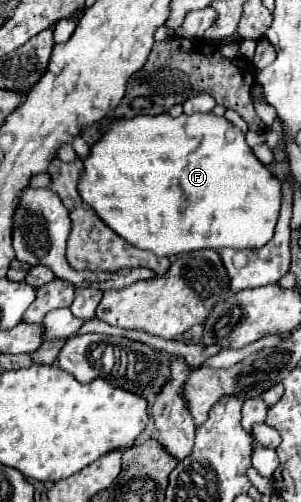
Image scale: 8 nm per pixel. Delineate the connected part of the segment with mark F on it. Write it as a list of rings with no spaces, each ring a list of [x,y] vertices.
[[[162,113],[162,115],[136,115],[132,119],[114,121],[102,133],[102,137],[90,147],[90,155],[84,159],[84,173],[80,175],[78,193],[92,207],[92,211],[130,245],[152,251],[154,255],[178,255],[178,253],[188,253],[188,251],[196,251],[196,249],[206,249],[206,247],[210,247],[210,249],[222,249],[222,247],[248,249],[248,247],[252,247],[254,249],[254,247],[266,245],[274,235],[274,227],[276,227],[276,219],[278,219],[278,211],[280,211],[280,199],[282,199],[280,187],[282,187],[282,183],[274,175],[270,175],[268,167],[262,165],[254,157],[252,149],[246,145],[244,133],[238,127],[234,127],[232,123],[228,123],[224,117],[216,117],[212,113],[170,117],[168,113]]]

